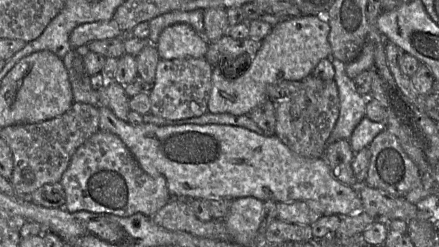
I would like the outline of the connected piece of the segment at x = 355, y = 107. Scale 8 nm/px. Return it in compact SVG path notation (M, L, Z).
M334 57L330 58L335 69L334 81L338 87L340 112L326 145L338 140L350 139L356 126L366 116L368 100L367 97L358 93L353 80L348 77L346 64Z

